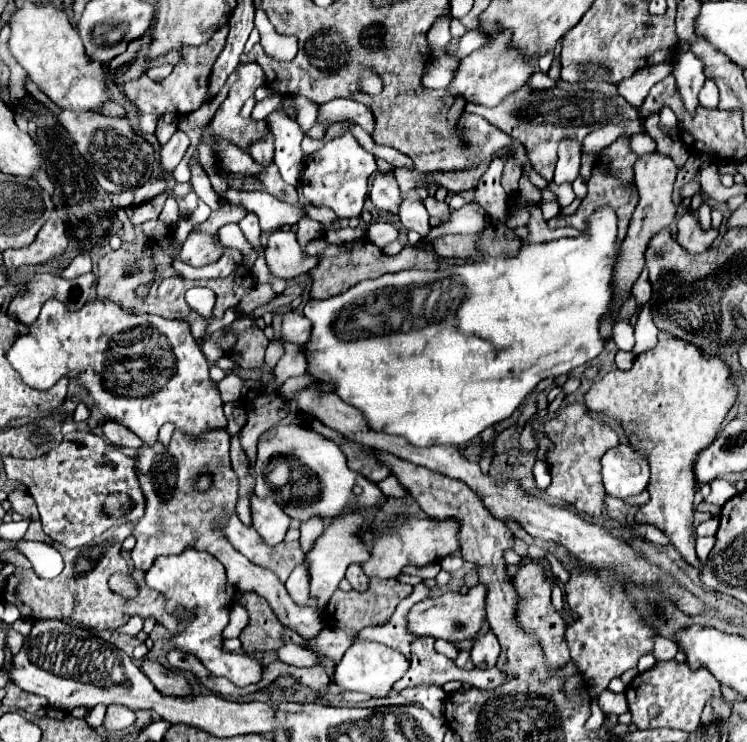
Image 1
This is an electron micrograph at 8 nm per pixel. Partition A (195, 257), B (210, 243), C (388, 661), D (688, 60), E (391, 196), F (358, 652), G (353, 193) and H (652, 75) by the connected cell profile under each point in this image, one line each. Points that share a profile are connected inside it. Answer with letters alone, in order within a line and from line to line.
A B
C F
D
E
G
H

